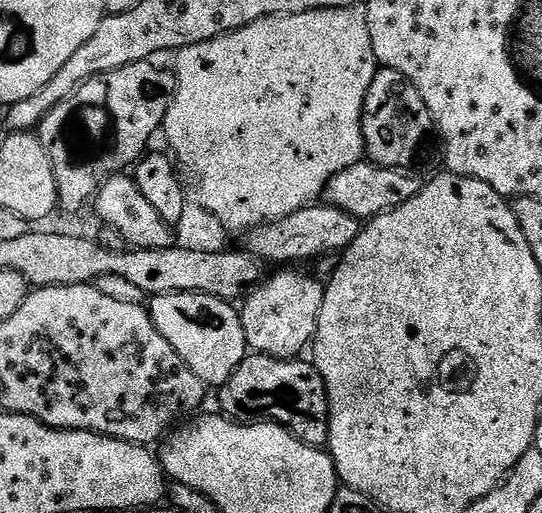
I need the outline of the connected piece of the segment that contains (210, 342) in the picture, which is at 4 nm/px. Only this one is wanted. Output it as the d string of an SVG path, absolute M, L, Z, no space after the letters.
M196 293L155 295L149 300L148 310L150 320L154 322L156 329L164 337L164 341L168 341L168 345L172 345L172 349L176 349L176 353L186 362L188 369L192 369L192 373L211 388L221 388L248 354L242 317L239 308L233 302Z

